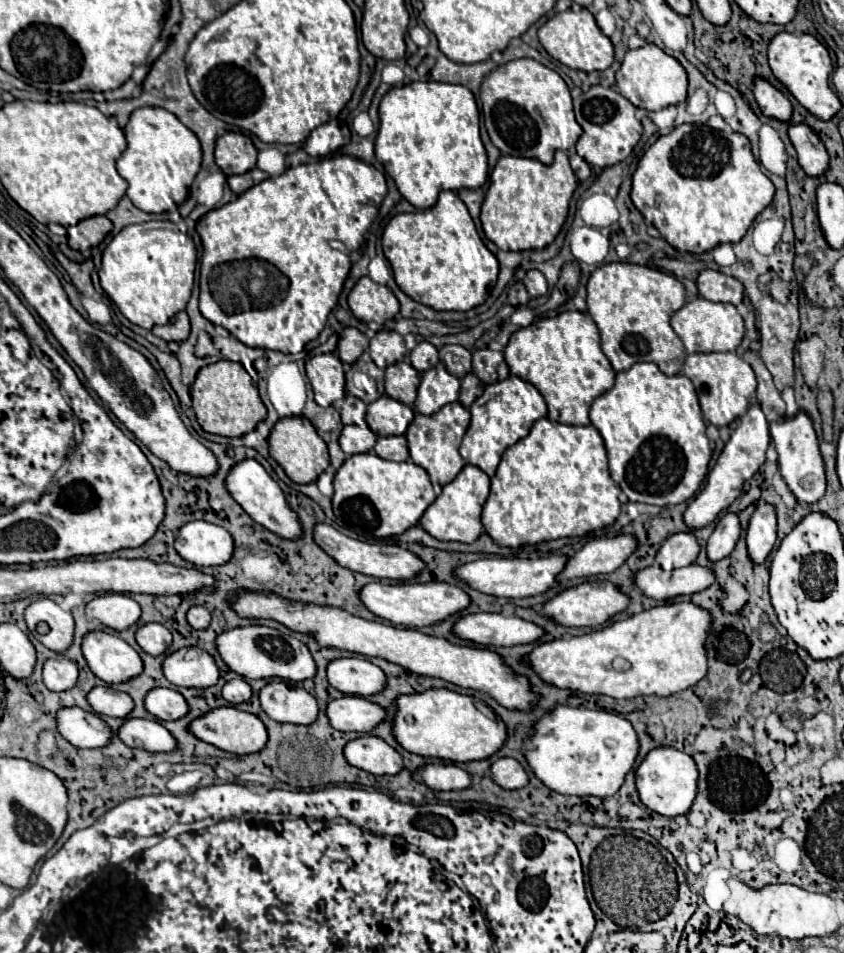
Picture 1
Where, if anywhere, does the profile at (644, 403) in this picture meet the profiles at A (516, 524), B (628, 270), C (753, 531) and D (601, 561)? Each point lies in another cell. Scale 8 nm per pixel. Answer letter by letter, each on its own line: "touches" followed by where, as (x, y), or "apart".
A: touches (607, 458)
B: touches (652, 363)
C: apart
D: apart

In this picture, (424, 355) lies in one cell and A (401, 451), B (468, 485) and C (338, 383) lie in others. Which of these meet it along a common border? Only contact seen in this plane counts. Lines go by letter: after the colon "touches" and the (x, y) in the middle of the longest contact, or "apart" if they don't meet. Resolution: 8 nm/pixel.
A: apart
B: apart
C: apart

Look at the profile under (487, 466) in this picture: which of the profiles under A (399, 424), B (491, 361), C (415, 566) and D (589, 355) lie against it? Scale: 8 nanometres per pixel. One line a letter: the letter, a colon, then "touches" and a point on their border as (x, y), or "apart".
A: apart
B: touches (497, 381)
C: apart
D: touches (536, 389)

